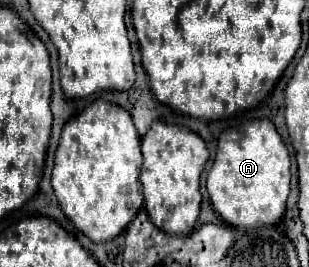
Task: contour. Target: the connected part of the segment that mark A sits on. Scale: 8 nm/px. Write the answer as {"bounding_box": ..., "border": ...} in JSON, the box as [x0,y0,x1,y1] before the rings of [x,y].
{"bounding_box":[205,118,289,230],"border":[[[267,118],[251,120],[239,130],[225,130],[219,136],[217,158],[205,184],[213,210],[233,228],[249,230],[277,224],[285,214],[289,196],[289,166],[289,152]]]}

